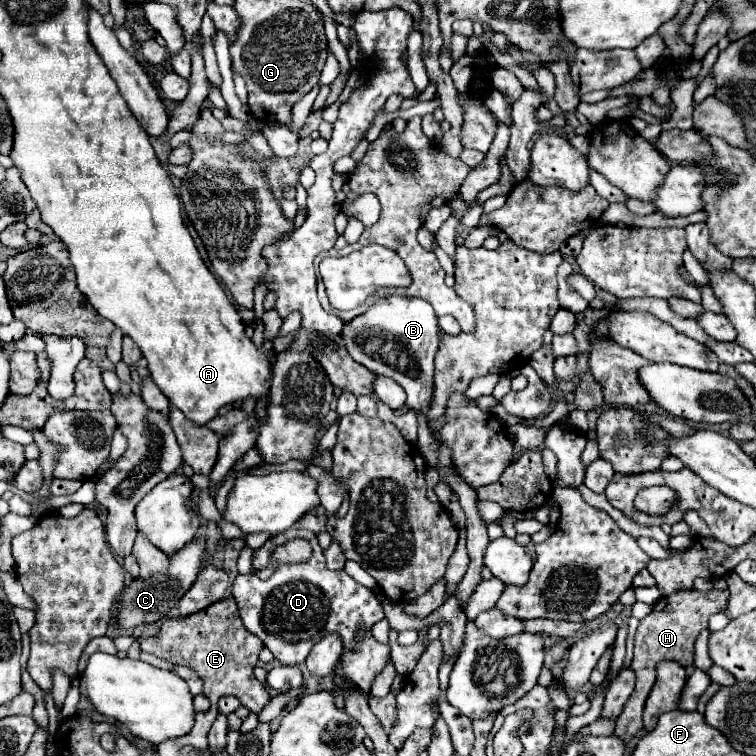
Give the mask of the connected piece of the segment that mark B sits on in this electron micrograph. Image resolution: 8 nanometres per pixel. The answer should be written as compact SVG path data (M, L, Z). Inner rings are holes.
M402 294L380 296L364 314L344 324L342 340L348 354L358 364L370 368L376 374L390 376L406 390L406 406L410 406L412 410L428 412L434 390L432 374L434 356L438 350L438 322L432 306L426 300L416 300L414 296Z

